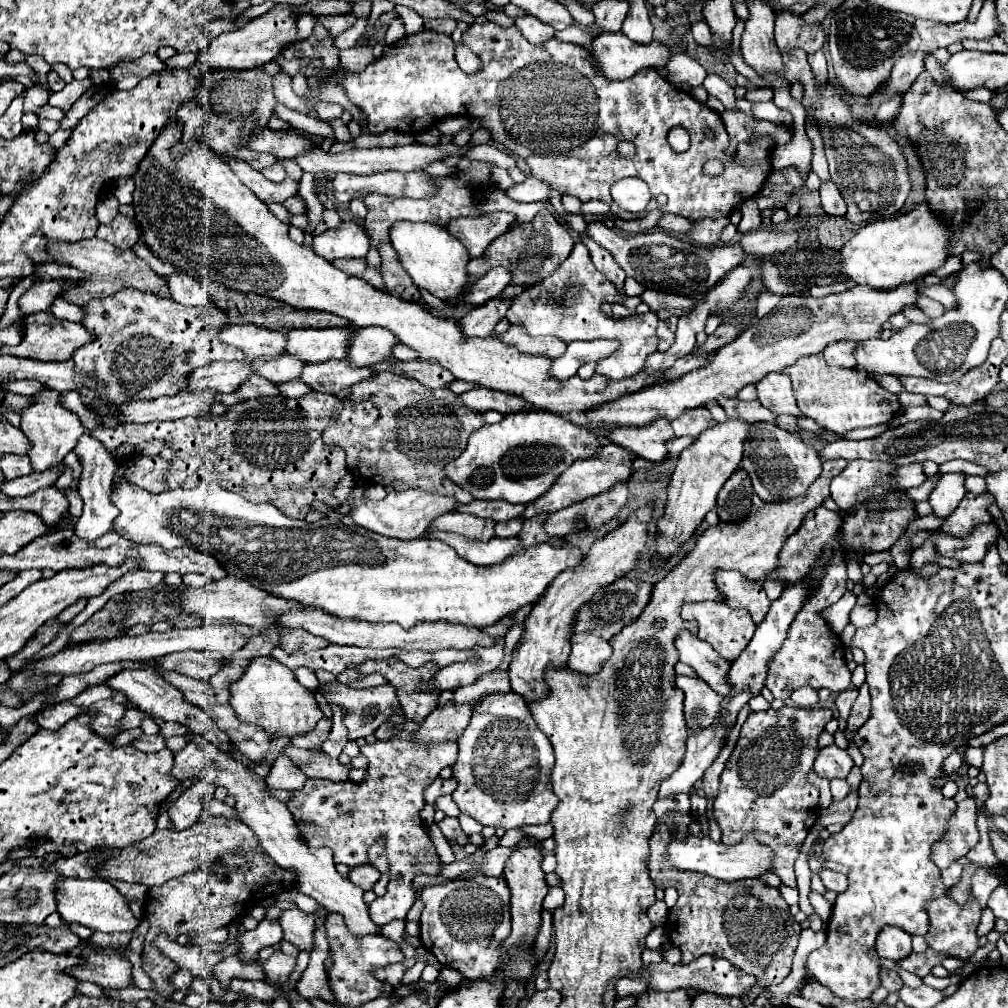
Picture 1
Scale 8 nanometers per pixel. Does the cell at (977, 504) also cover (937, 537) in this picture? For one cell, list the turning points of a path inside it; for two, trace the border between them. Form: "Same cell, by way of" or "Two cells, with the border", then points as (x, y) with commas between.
Two cells, with the border (940, 530), (954, 537), (965, 537), (968, 536), (968, 533), (972, 532), (976, 525), (988, 524), (994, 520)

